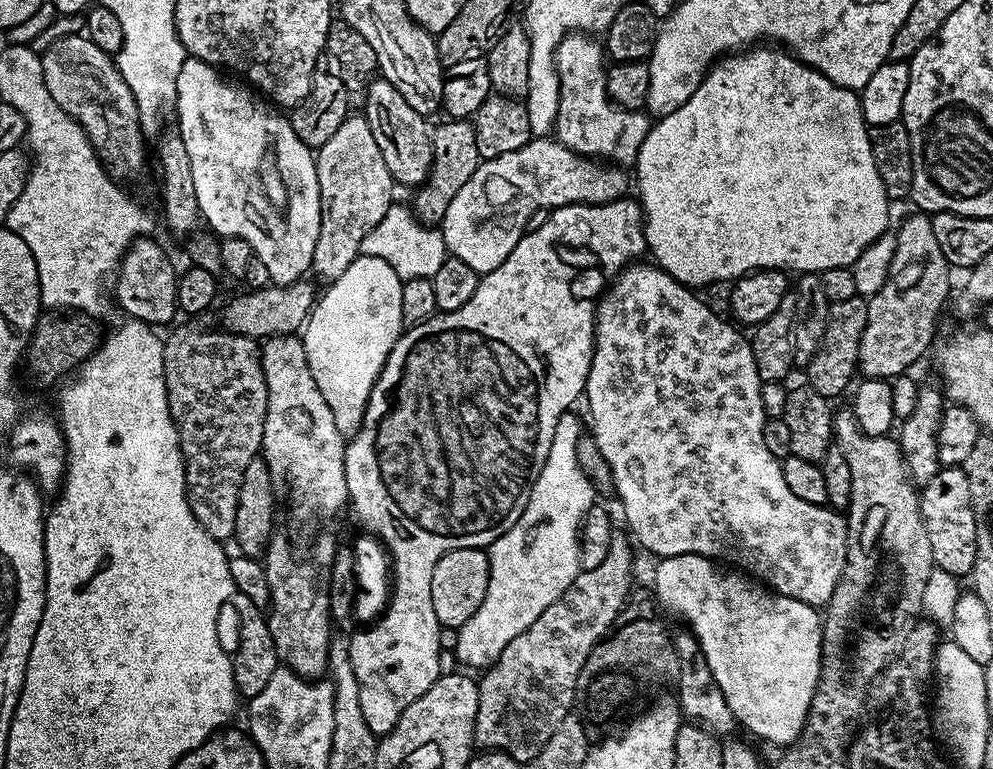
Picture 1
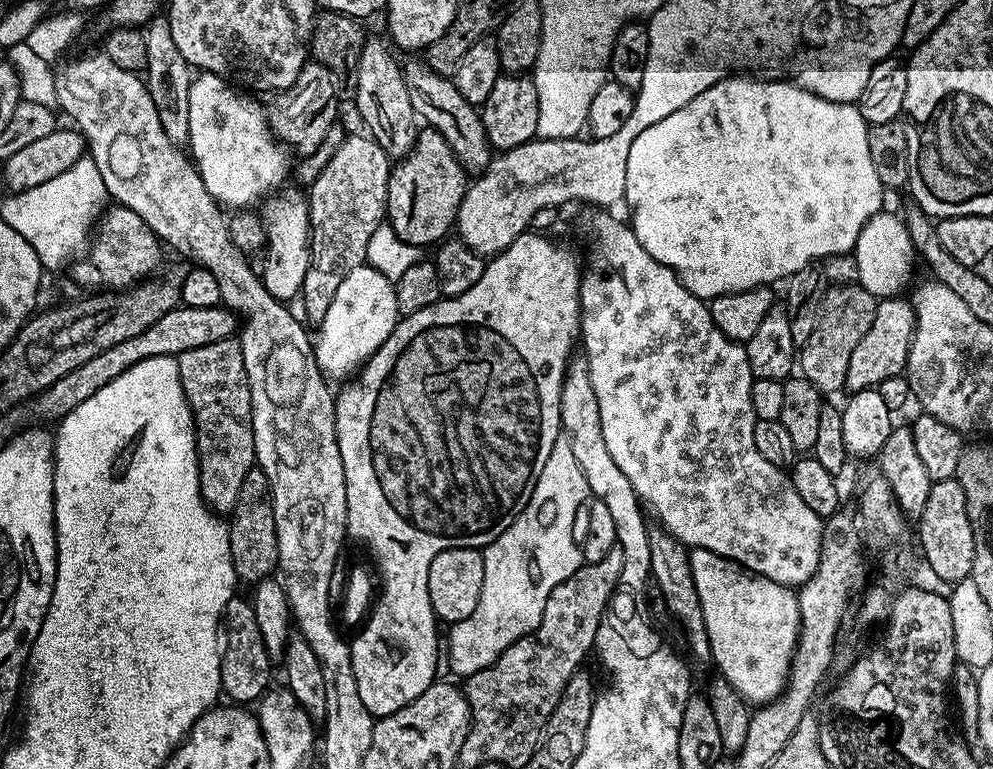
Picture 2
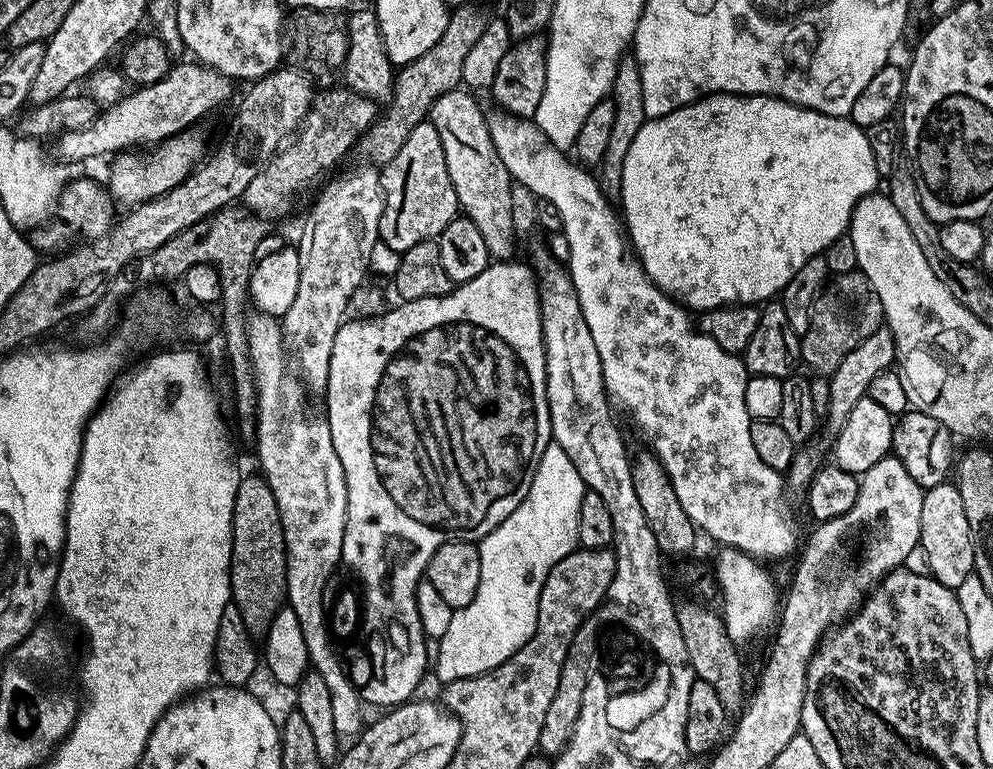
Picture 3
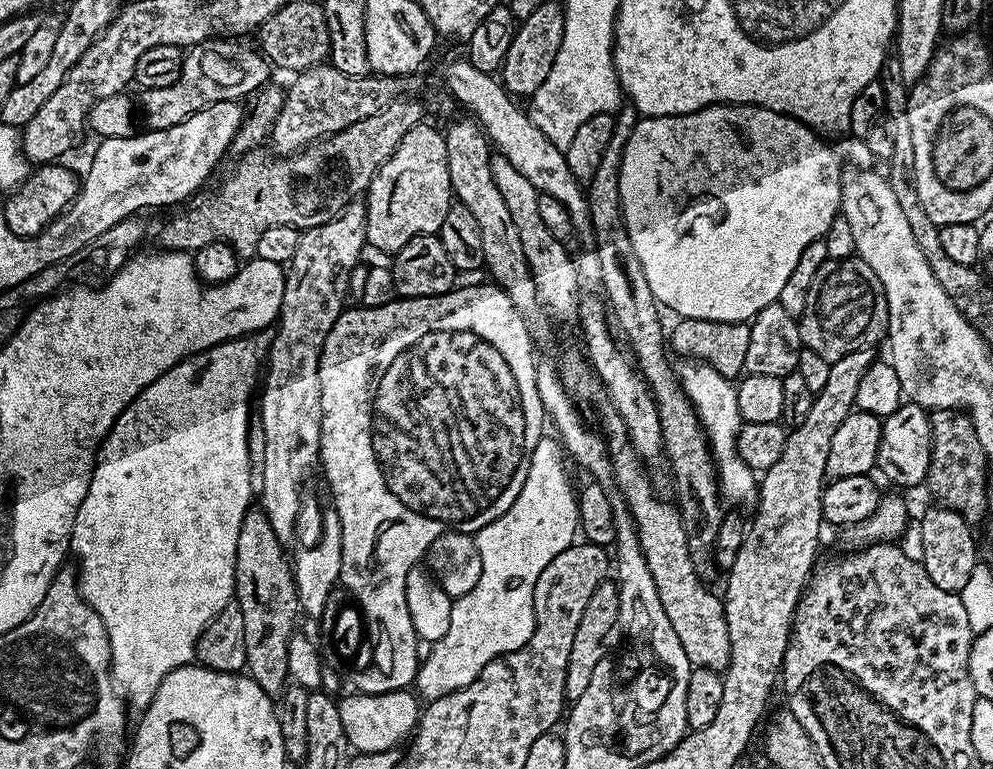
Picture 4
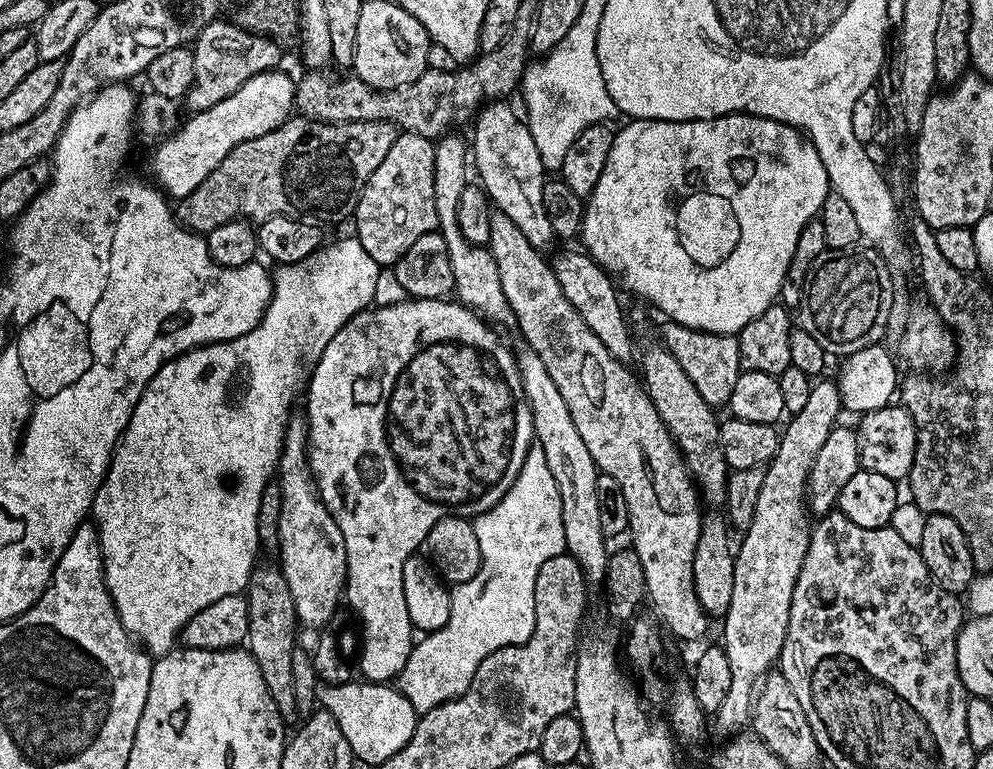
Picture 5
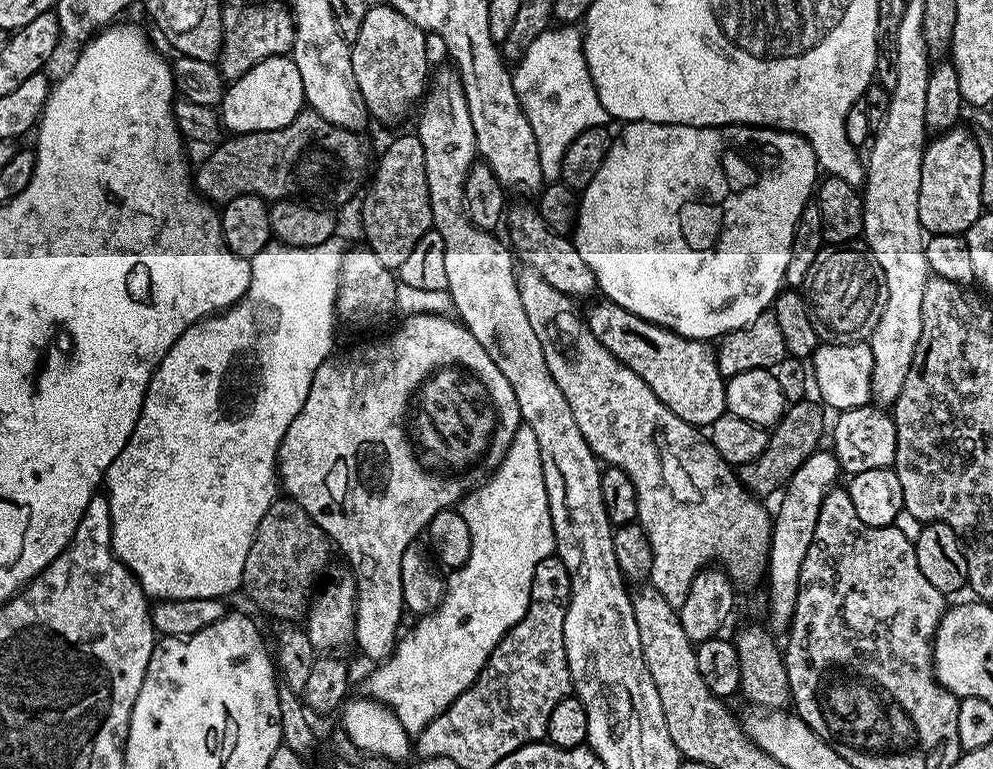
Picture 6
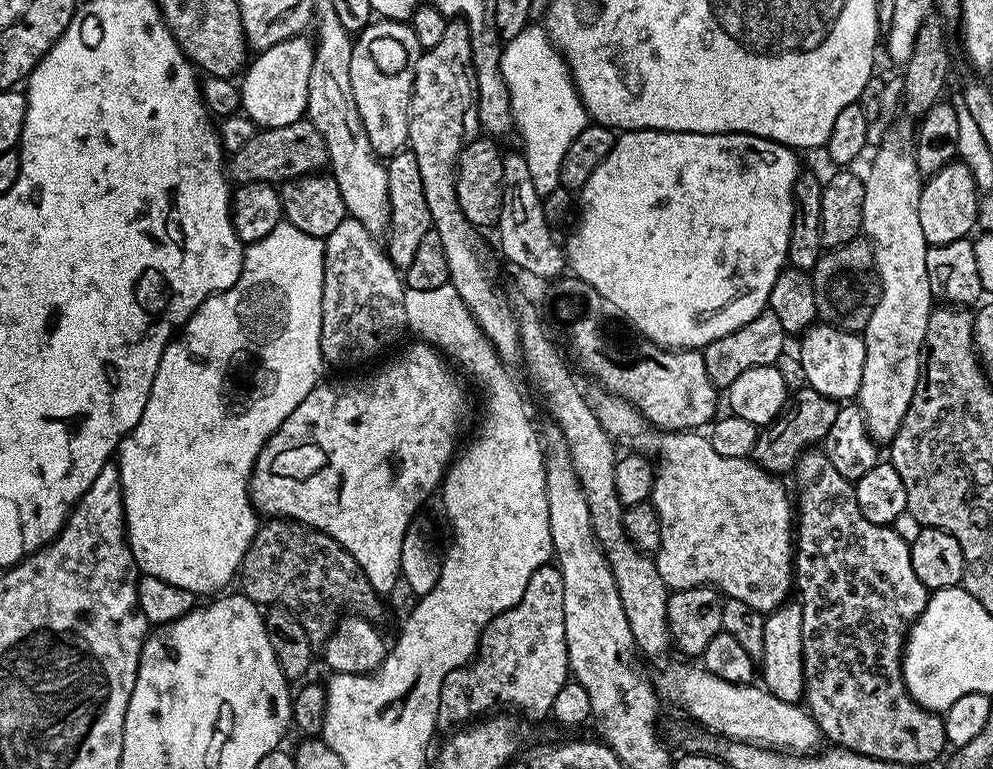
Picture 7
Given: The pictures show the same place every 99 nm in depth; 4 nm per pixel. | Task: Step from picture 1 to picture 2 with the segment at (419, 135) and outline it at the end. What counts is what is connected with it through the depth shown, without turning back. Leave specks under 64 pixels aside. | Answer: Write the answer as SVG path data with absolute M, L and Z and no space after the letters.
M365 39L362 54L354 69L356 76L356 108L364 119L367 135L382 146L390 158L405 156L414 146L418 131L418 117L414 106L410 106L410 94L406 90L401 61L392 57L393 49L380 40Z

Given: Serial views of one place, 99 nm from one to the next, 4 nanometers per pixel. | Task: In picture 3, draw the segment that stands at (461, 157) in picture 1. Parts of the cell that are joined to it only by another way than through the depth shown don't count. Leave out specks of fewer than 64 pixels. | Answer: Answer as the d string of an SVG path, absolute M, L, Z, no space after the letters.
M430 122L410 130L406 142L402 142L402 150L398 150L392 161L383 165L380 184L384 187L384 205L379 243L390 246L390 250L401 253L410 250L410 246L418 246L418 242L436 240L447 224L458 216L454 182L450 182L450 170L446 170L446 154L442 154L442 138Z

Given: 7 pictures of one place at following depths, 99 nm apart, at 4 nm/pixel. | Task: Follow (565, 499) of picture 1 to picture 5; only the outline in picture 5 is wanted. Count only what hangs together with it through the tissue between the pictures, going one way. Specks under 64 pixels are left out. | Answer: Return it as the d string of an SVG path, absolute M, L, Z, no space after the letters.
M534 446L526 454L526 462L516 475L510 490L491 510L474 520L474 534L478 534L478 550L482 550L482 563L478 574L470 582L462 582L451 589L450 618L446 626L427 633L412 645L412 653L402 666L394 684L405 696L418 714L429 712L448 700L457 700L468 689L478 666L499 648L511 644L525 644L536 625L536 603L534 602L534 582L542 562L551 556L563 556L564 530L562 528L562 498L558 494L558 482L546 466L544 449Z

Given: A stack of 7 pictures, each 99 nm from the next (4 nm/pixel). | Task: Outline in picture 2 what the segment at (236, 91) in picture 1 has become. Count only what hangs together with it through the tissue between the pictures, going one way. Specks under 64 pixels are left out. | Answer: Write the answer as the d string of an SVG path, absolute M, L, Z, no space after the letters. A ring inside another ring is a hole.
M200 72L189 86L187 147L196 171L206 174L209 181L220 180L218 196L221 201L260 200L278 191L288 176L290 180L289 149L273 136L265 105L255 99L259 100L213 72ZM301 189L284 190L273 200L264 204L263 223L267 225L266 259L262 279L266 290L275 300L292 302L301 295L306 278L306 270L310 266L310 225L308 222L308 201Z

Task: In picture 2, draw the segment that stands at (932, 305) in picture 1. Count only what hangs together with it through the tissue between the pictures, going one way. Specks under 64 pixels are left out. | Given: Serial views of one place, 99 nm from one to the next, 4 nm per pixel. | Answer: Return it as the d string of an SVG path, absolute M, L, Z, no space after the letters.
M884 298L874 310L874 322L870 330L858 342L847 367L844 388L849 393L861 392L867 388L879 389L886 378L903 373L908 367L908 355L912 345L912 335L916 333L916 312L904 298Z

